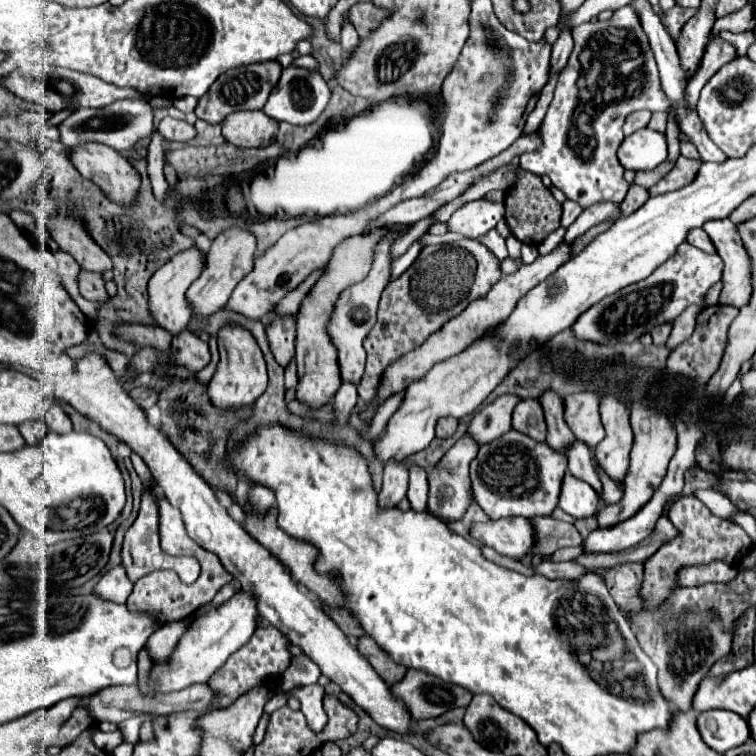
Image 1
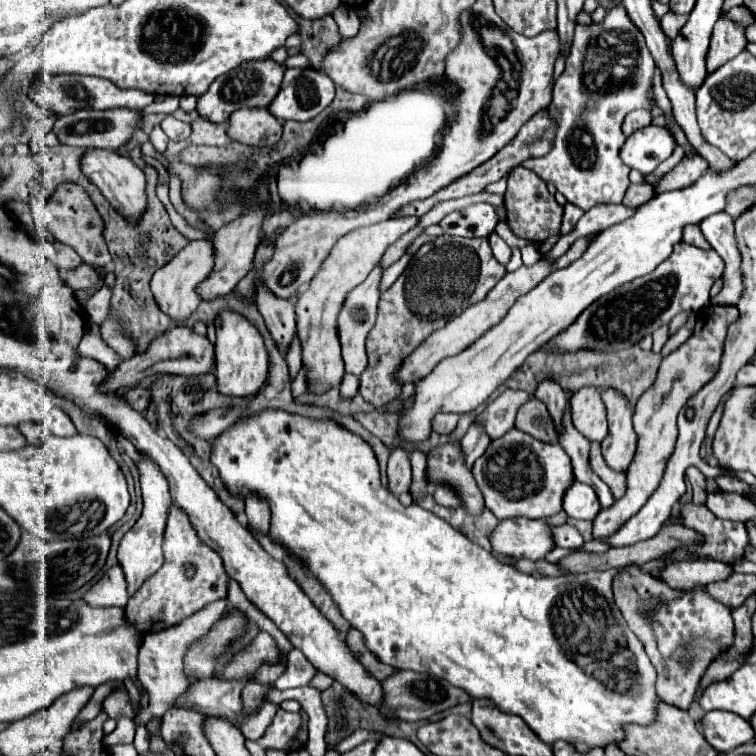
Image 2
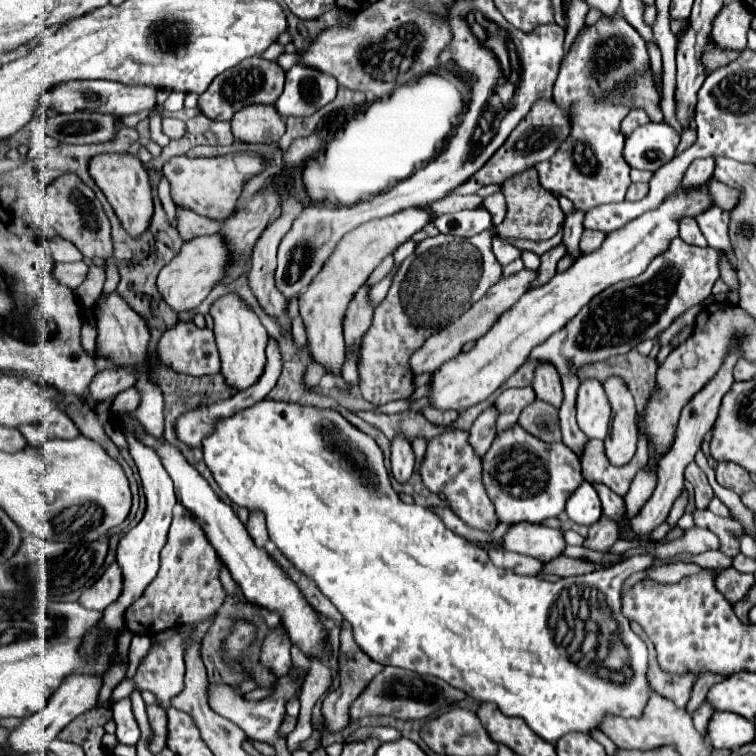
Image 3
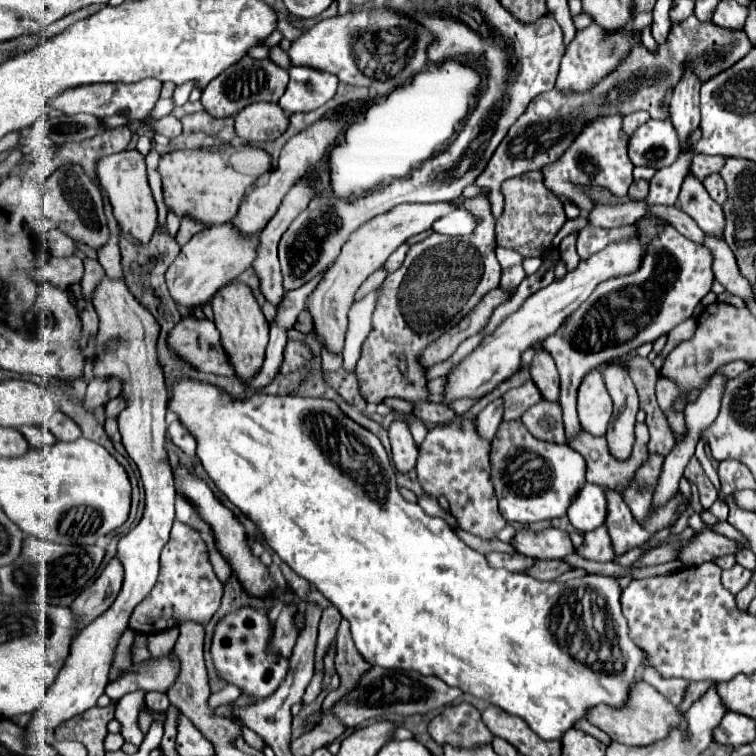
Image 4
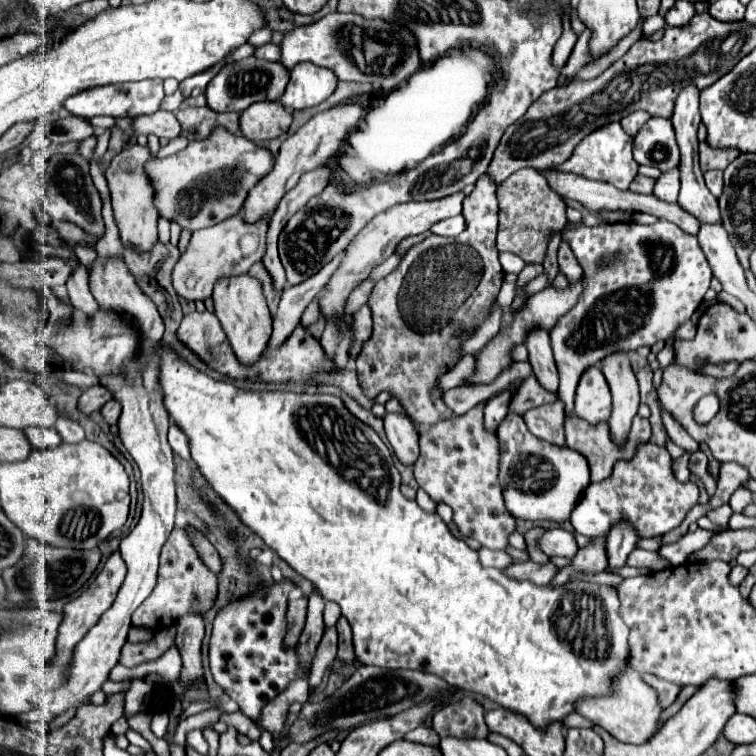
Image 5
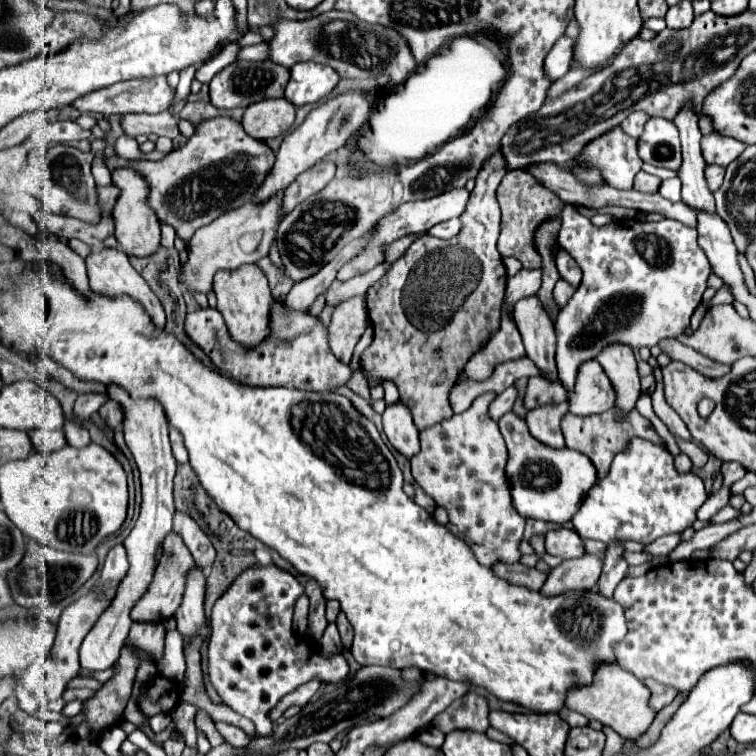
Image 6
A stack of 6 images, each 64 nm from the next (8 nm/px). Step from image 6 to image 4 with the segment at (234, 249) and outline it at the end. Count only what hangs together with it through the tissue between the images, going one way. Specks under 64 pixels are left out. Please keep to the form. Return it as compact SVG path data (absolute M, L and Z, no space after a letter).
M232 222L222 226L212 226L194 234L192 240L182 248L182 252L166 272L166 284L172 298L178 304L184 304L190 308L206 304L208 300L212 300L214 292L220 286L232 282L248 266L252 266L252 260L256 260L258 246L260 246L260 232L254 232L254 234L240 232Z

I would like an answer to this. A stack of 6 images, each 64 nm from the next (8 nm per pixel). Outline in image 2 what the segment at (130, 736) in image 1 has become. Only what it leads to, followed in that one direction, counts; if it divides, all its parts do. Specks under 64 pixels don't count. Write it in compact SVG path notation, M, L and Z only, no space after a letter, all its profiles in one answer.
M224 598L220 602L202 608L202 612L196 612L180 626L172 626L156 634L146 634L138 656L138 680L140 686L150 694L150 706L144 710L142 718L136 718L136 722L148 722L152 716L162 716L168 708L172 708L172 700L176 700L176 696L180 696L180 692L184 692L184 688L190 684L184 674L184 654L192 644L196 644L210 632L210 628L220 620L226 606L228 600Z

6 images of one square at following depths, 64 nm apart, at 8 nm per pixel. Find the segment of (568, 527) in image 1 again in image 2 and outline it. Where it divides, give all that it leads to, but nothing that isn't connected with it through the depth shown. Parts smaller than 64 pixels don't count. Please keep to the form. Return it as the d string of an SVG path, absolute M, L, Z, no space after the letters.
M562 524L562 526L552 526L554 538L556 538L556 546L564 546L564 548L578 548L582 546L582 536L576 528Z

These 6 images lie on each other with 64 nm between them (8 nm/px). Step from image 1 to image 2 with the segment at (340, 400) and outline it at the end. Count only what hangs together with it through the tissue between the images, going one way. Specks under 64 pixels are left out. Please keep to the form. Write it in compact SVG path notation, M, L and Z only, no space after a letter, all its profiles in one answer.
M344 374L342 386L340 386L340 394L342 394L344 398L352 398L356 392L358 392L358 378Z

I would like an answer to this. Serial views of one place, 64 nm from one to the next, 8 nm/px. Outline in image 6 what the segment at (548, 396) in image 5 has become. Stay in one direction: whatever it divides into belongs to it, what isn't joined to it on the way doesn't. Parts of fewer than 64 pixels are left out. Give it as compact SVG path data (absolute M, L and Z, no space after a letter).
M534 376L528 382L528 392L524 398L524 406L534 410L546 404L560 404L568 400L568 388L560 384L560 380L544 380L544 376Z

